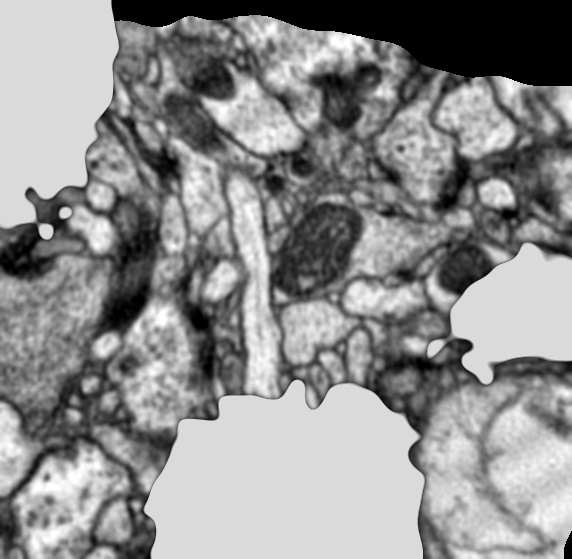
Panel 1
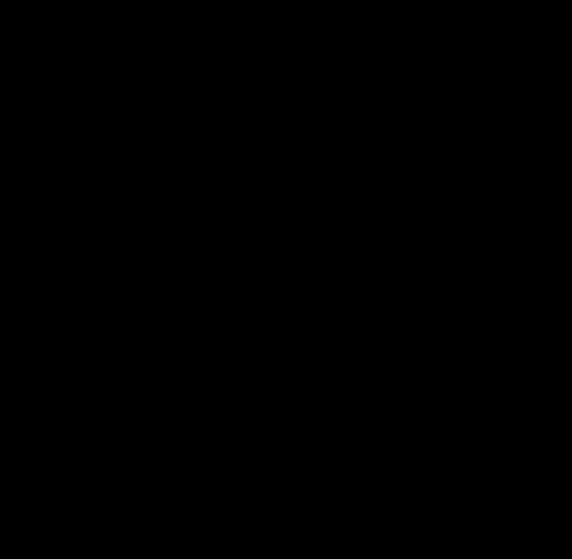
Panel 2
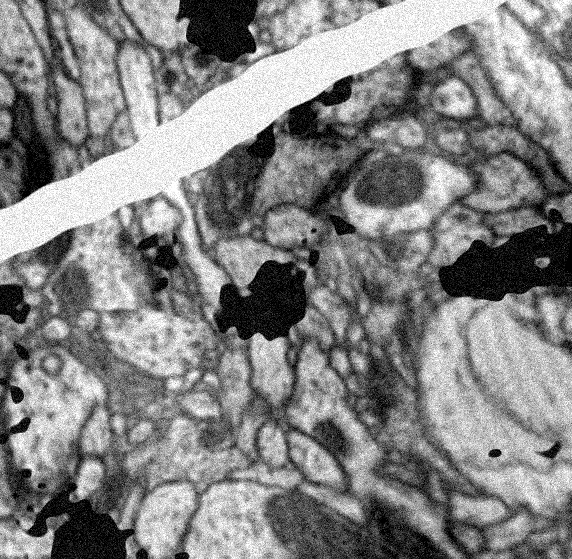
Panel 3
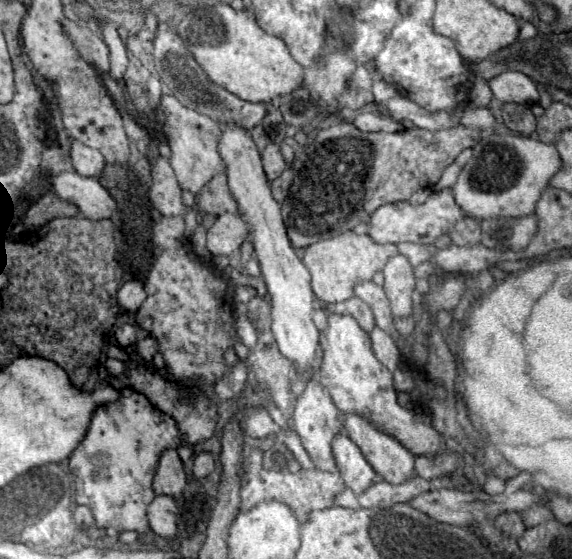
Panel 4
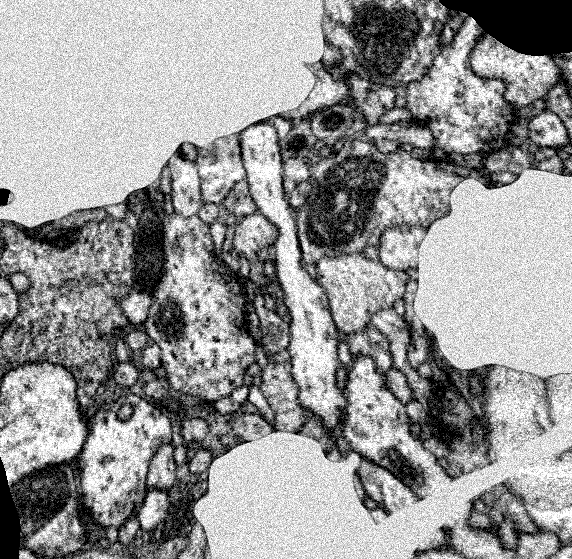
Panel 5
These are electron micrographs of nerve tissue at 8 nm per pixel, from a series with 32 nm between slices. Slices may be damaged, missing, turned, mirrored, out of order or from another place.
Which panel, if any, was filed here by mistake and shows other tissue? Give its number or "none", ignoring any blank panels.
none

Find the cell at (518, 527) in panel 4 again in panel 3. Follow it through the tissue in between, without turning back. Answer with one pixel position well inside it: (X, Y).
(469, 536)

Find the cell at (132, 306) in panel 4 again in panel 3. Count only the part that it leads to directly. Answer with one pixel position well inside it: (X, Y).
(33, 272)

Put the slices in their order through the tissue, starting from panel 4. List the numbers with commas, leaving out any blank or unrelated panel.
4, 1, 5, 3

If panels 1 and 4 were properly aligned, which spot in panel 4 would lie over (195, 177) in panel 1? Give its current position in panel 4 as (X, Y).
(186, 136)

